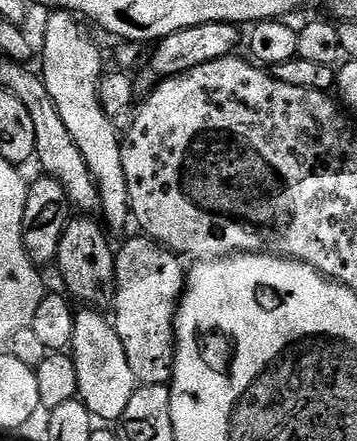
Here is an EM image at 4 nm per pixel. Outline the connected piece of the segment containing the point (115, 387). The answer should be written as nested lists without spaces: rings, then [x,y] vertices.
[[[90,307],[76,312],[70,352],[77,367],[78,398],[96,420],[115,423],[124,414],[139,384],[129,368],[125,347],[121,344],[114,324],[103,316],[100,310]]]

